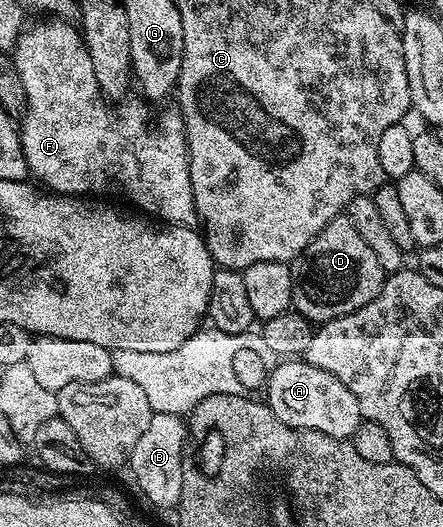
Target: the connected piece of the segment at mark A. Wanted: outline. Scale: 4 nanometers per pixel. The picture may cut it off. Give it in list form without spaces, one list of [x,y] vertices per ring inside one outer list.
[[[280,360],[275,364],[266,383],[266,401],[277,420],[295,430],[326,432],[328,438],[351,439],[362,421],[360,409],[354,392],[338,376],[303,360]]]

